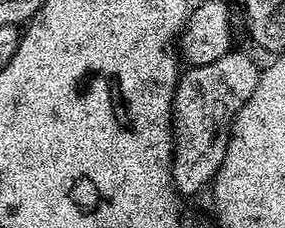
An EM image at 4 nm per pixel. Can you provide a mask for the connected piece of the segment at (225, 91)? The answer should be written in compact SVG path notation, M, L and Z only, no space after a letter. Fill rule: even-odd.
M232 51L224 55L224 59L216 59L216 63L195 65L187 68L179 76L178 88L174 90L174 117L182 126L174 129L174 187L183 198L194 197L202 188L209 186L214 176L224 163L224 155L230 142L230 128L244 103L252 99L252 91L256 91L260 65L257 65L246 53Z

